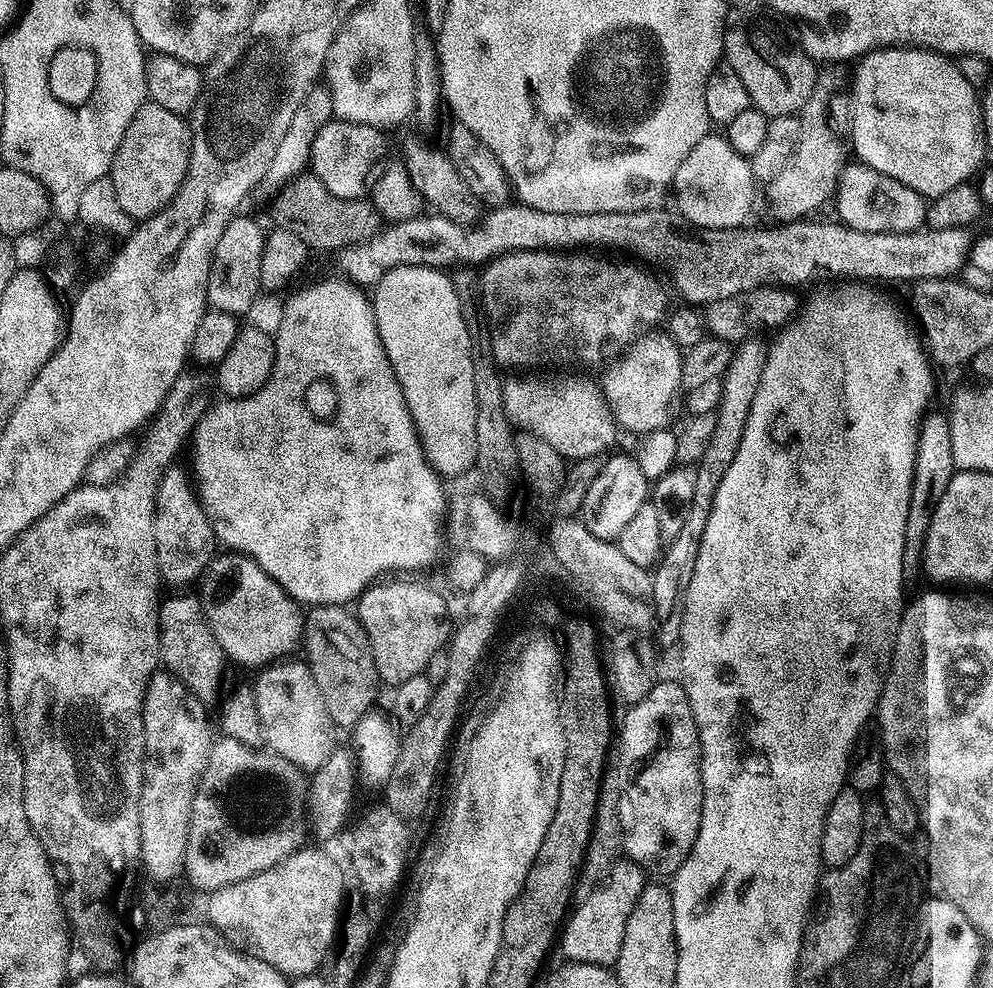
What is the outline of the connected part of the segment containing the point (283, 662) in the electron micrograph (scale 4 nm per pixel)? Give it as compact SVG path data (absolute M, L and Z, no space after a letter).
M296 658L281 659L255 673L258 718L262 718L267 747L286 758L286 762L294 762L294 766L311 774L320 769L322 762L330 758L332 749L337 747L337 733L328 717L326 702L322 702L322 690L318 690L318 682L314 682L314 674L310 674L303 659L292 659Z

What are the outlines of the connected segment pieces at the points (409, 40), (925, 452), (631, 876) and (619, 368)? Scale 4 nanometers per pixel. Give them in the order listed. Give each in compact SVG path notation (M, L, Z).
M360 8L344 24L324 64L327 88L334 98L334 113L339 119L388 130L391 124L400 124L413 115L416 24L418 28L415 11L363 12Z
M929 411L920 422L920 433L916 443L914 458L914 478L910 486L910 511L906 514L906 542L904 543L905 565L917 563L924 550L924 539L930 530L930 518L934 518L934 510L938 510L938 502L942 502L942 494L946 494L946 486L950 486L952 477L958 469L954 462L954 446L950 446L950 422L945 413Z
M627 858L617 860L591 894L571 909L558 936L558 948L564 951L563 959L573 964L615 965L618 950L622 950L622 934L626 934L626 924L630 922L630 912L634 910L645 883L644 869Z
M667 334L656 335L639 341L631 349L630 355L624 358L626 360L621 359L612 366L614 368L609 367L609 372L602 379L606 402L623 431L625 428L628 432L640 434L663 433L672 420L672 407L681 399L685 387L682 350Z

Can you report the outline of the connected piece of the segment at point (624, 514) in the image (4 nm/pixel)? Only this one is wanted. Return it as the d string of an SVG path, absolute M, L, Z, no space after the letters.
M635 455L611 456L603 461L601 473L591 483L590 490L583 492L584 501L578 516L583 520L586 530L594 534L594 538L616 542L619 541L622 530L626 530L634 518L635 512L649 499L650 481L642 474Z

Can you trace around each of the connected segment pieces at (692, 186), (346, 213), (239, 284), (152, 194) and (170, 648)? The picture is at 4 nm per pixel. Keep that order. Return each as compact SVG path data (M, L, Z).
M709 134L686 154L678 174L674 174L671 191L676 192L679 215L697 228L739 228L752 212L758 181L752 177L749 157L730 146L727 135Z
M301 174L292 177L283 185L284 188L272 200L272 224L278 228L290 230L298 234L309 249L321 248L324 252L335 253L351 244L360 244L376 235L378 217L375 208L367 199L347 200L338 198L338 194L330 194L326 186L317 176Z
M237 214L222 230L222 239L214 249L214 258L210 266L210 282L208 283L208 302L215 311L228 312L240 318L243 312L252 308L256 295L262 292L260 275L262 274L262 246L264 245L265 229L260 229L256 220L245 214Z
M151 102L140 108L116 151L110 173L118 203L121 204L122 210L126 210L126 214L130 214L132 221L143 222L171 203L180 189L180 184L188 177L188 163L191 154L192 130L185 117L170 114L170 110L162 110L162 106Z
M199 595L168 596L160 602L160 658L163 667L177 676L190 692L201 698L216 688L220 680L220 667L226 664L226 657L204 617Z

